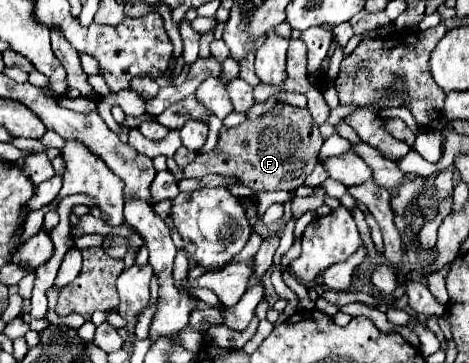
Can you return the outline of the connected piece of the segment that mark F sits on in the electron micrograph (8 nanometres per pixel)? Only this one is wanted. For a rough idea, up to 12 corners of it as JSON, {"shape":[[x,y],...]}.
{"shape":[[277,104],[219,134],[185,178],[239,176],[293,192],[323,138],[309,108]]}

